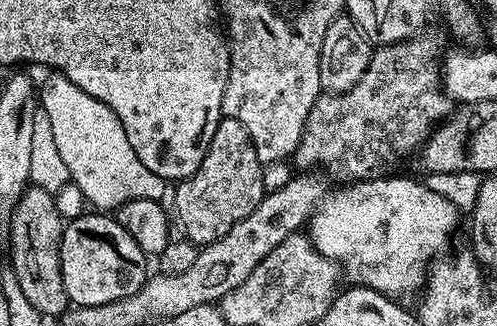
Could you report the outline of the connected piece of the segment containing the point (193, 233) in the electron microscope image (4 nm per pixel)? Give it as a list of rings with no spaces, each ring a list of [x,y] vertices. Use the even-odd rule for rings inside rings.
[[[222,117],[217,124],[217,132],[213,132],[213,140],[205,152],[205,160],[187,178],[174,187],[175,212],[174,217],[179,217],[179,226],[188,242],[194,242],[200,247],[208,246],[215,242],[233,224],[241,224],[253,208],[263,198],[264,163],[257,160],[257,148],[253,148],[253,140],[249,132],[245,132],[245,124],[232,118]]]

